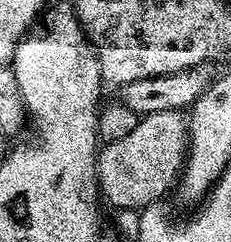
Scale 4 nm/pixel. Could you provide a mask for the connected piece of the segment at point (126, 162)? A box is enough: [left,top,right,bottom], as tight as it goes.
[96,109,188,211]

